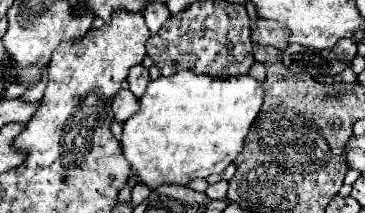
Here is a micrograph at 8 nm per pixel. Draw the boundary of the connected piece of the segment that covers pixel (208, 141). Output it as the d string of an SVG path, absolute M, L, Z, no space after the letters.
M178 72L168 78L160 76L158 80L150 80L146 92L138 100L138 112L122 124L120 146L124 158L132 166L132 176L136 178L136 184L144 184L148 188L158 188L162 184L186 186L196 178L206 178L210 174L226 170L228 164L242 150L244 138L260 112L262 94L262 84L248 74L218 80L206 74L198 76L192 72Z

